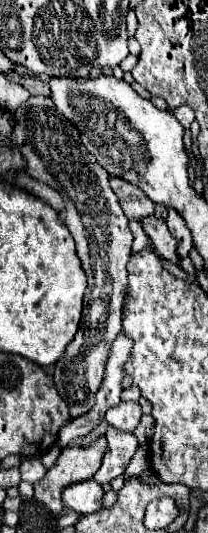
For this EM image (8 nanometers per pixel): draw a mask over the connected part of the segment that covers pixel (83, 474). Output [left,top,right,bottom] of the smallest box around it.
[34,437,106,515]

